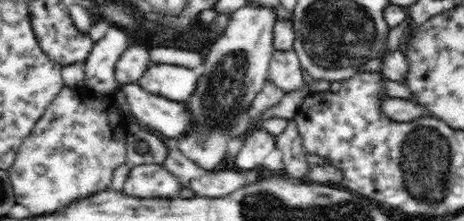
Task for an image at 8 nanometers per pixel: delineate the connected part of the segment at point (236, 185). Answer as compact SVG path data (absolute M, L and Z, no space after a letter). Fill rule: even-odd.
M174 142L168 143L168 154L163 163L169 172L173 172L181 181L181 187L192 189L195 196L218 198L225 197L253 181L245 179L235 171L209 170L199 167L185 157Z

